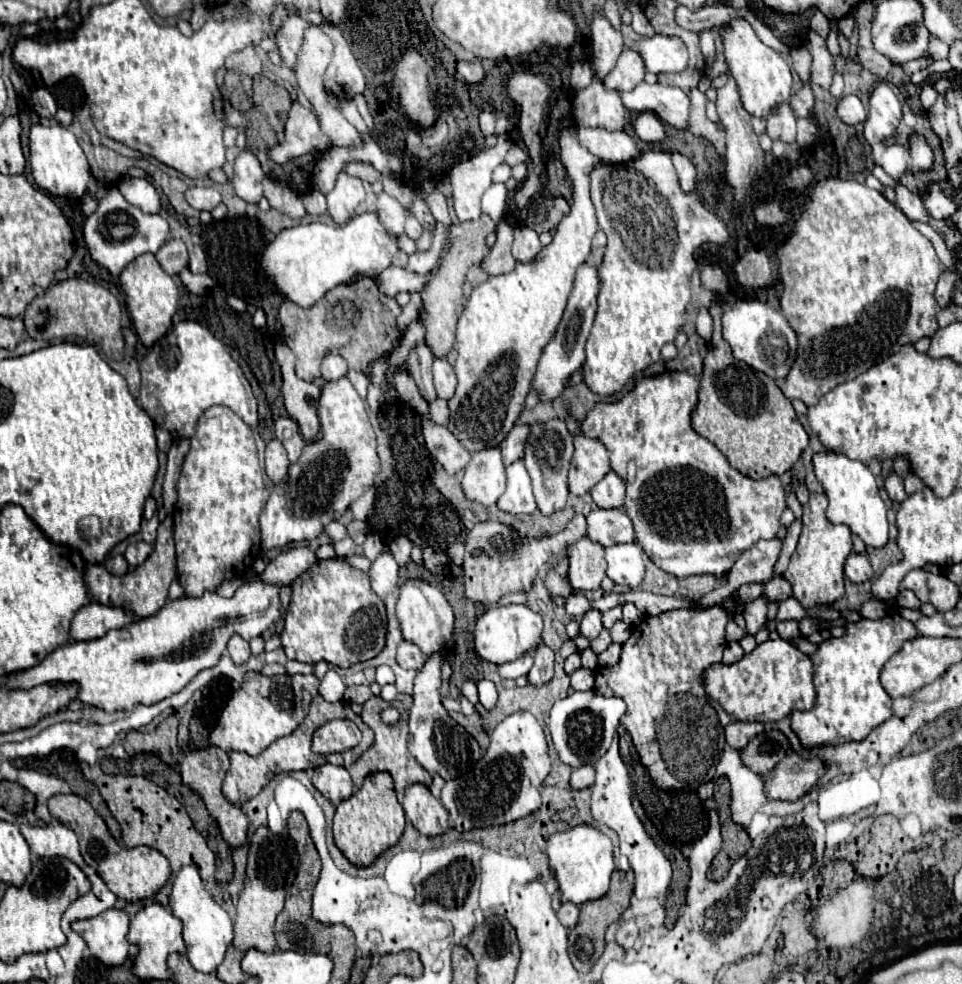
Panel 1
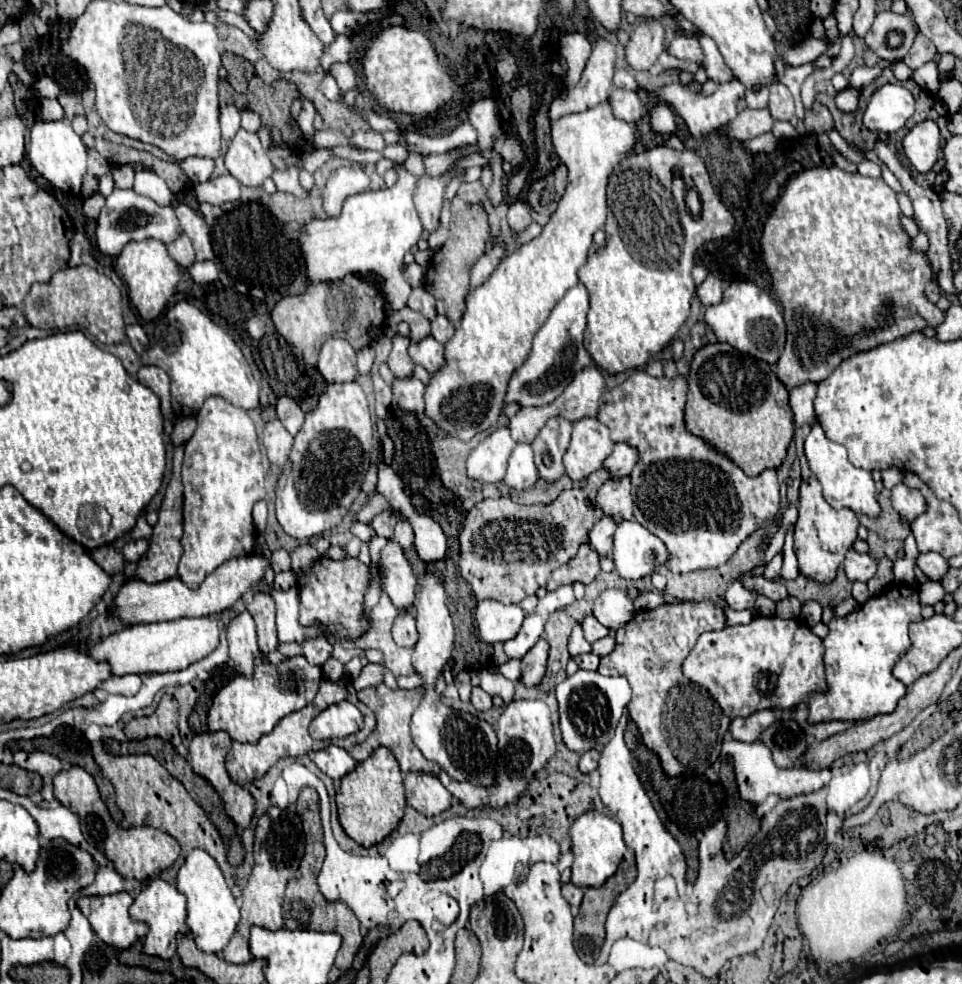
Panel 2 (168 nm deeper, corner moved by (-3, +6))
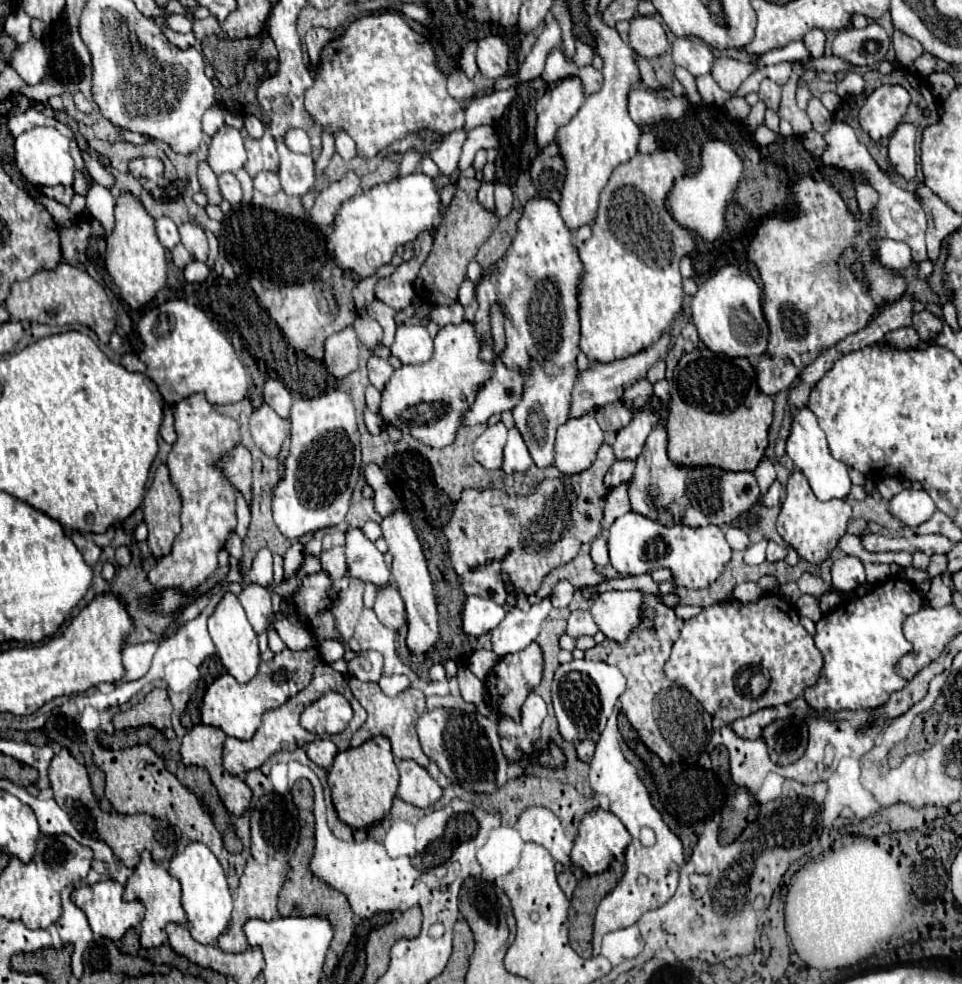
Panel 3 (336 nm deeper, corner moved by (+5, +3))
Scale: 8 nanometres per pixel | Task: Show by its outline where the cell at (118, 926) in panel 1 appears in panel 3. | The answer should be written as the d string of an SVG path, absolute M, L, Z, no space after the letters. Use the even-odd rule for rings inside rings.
M98 881L94 885L84 885L84 887L74 889L72 891L72 903L84 911L84 915L88 917L90 929L96 935L108 937L112 941L120 941L128 929L138 927L144 919L144 907L138 901L126 903L122 899L122 895L124 895L124 887L120 883L116 883L116 881Z

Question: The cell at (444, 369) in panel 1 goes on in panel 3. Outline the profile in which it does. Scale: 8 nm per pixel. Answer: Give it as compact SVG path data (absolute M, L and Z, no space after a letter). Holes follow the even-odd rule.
M404 325L396 329L392 355L404 365L422 365L432 359L434 343L424 325Z

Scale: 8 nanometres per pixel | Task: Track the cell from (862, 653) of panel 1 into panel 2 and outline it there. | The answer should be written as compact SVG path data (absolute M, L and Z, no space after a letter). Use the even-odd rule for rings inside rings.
M908 584L888 586L880 596L868 598L860 608L850 612L842 618L830 620L830 632L824 638L824 664L826 664L826 692L816 692L810 696L810 716L808 722L830 722L830 720L864 720L872 718L876 714L890 714L896 708L896 702L906 694L906 686L894 678L892 668L896 660L910 650L910 638L908 638L908 624L914 620L922 620L920 614L920 598L918 590Z

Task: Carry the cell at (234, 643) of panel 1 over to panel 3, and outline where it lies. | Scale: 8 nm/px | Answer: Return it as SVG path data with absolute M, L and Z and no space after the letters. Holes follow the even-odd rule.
M226 593L220 601L220 605L216 607L216 613L208 619L208 631L210 631L210 637L216 645L216 653L222 661L222 665L226 667L226 671L238 681L238 683L248 683L254 675L256 675L256 669L260 665L260 651L258 651L258 641L256 641L256 633L252 631L246 615L244 615L244 609L238 601L236 595L232 593Z

